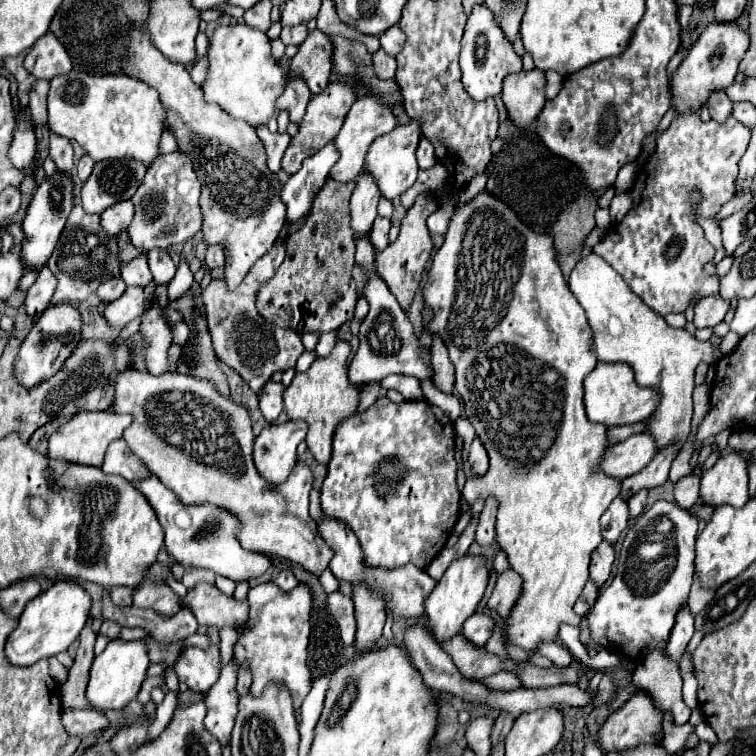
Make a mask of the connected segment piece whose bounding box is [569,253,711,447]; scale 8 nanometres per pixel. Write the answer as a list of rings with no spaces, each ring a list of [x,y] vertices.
[[[597,255],[581,259],[569,275],[569,289],[581,303],[587,323],[591,327],[591,351],[601,363],[625,361],[635,371],[635,381],[641,387],[653,387],[661,393],[657,411],[649,417],[649,433],[655,437],[657,447],[677,441],[679,447],[689,435],[693,415],[693,390],[695,367],[701,361],[711,361],[707,341],[697,341],[687,329],[673,329],[663,317],[657,317],[631,289],[619,273]]]

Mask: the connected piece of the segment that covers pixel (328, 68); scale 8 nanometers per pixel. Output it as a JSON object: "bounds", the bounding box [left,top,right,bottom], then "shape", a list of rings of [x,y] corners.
{"bounds":[291,29,333,93],"shape":[[[315,29],[301,45],[291,61],[293,75],[301,75],[311,93],[321,93],[333,71],[333,41],[319,29]]]}

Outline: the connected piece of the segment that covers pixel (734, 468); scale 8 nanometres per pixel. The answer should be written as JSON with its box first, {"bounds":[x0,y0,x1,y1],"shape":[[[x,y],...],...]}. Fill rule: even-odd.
{"bounds":[701,451,747,507],"shape":[[[727,451],[719,461],[701,473],[701,497],[707,505],[743,507],[747,495],[747,461],[737,451]]]}

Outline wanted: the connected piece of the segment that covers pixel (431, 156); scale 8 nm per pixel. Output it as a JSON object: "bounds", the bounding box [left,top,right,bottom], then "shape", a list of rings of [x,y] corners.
{"bounds":[417,137,435,169],"shape":[[[421,137],[421,143],[419,143],[419,149],[417,149],[417,161],[419,161],[419,167],[421,169],[431,169],[435,165],[435,151],[433,151],[433,145]]]}

